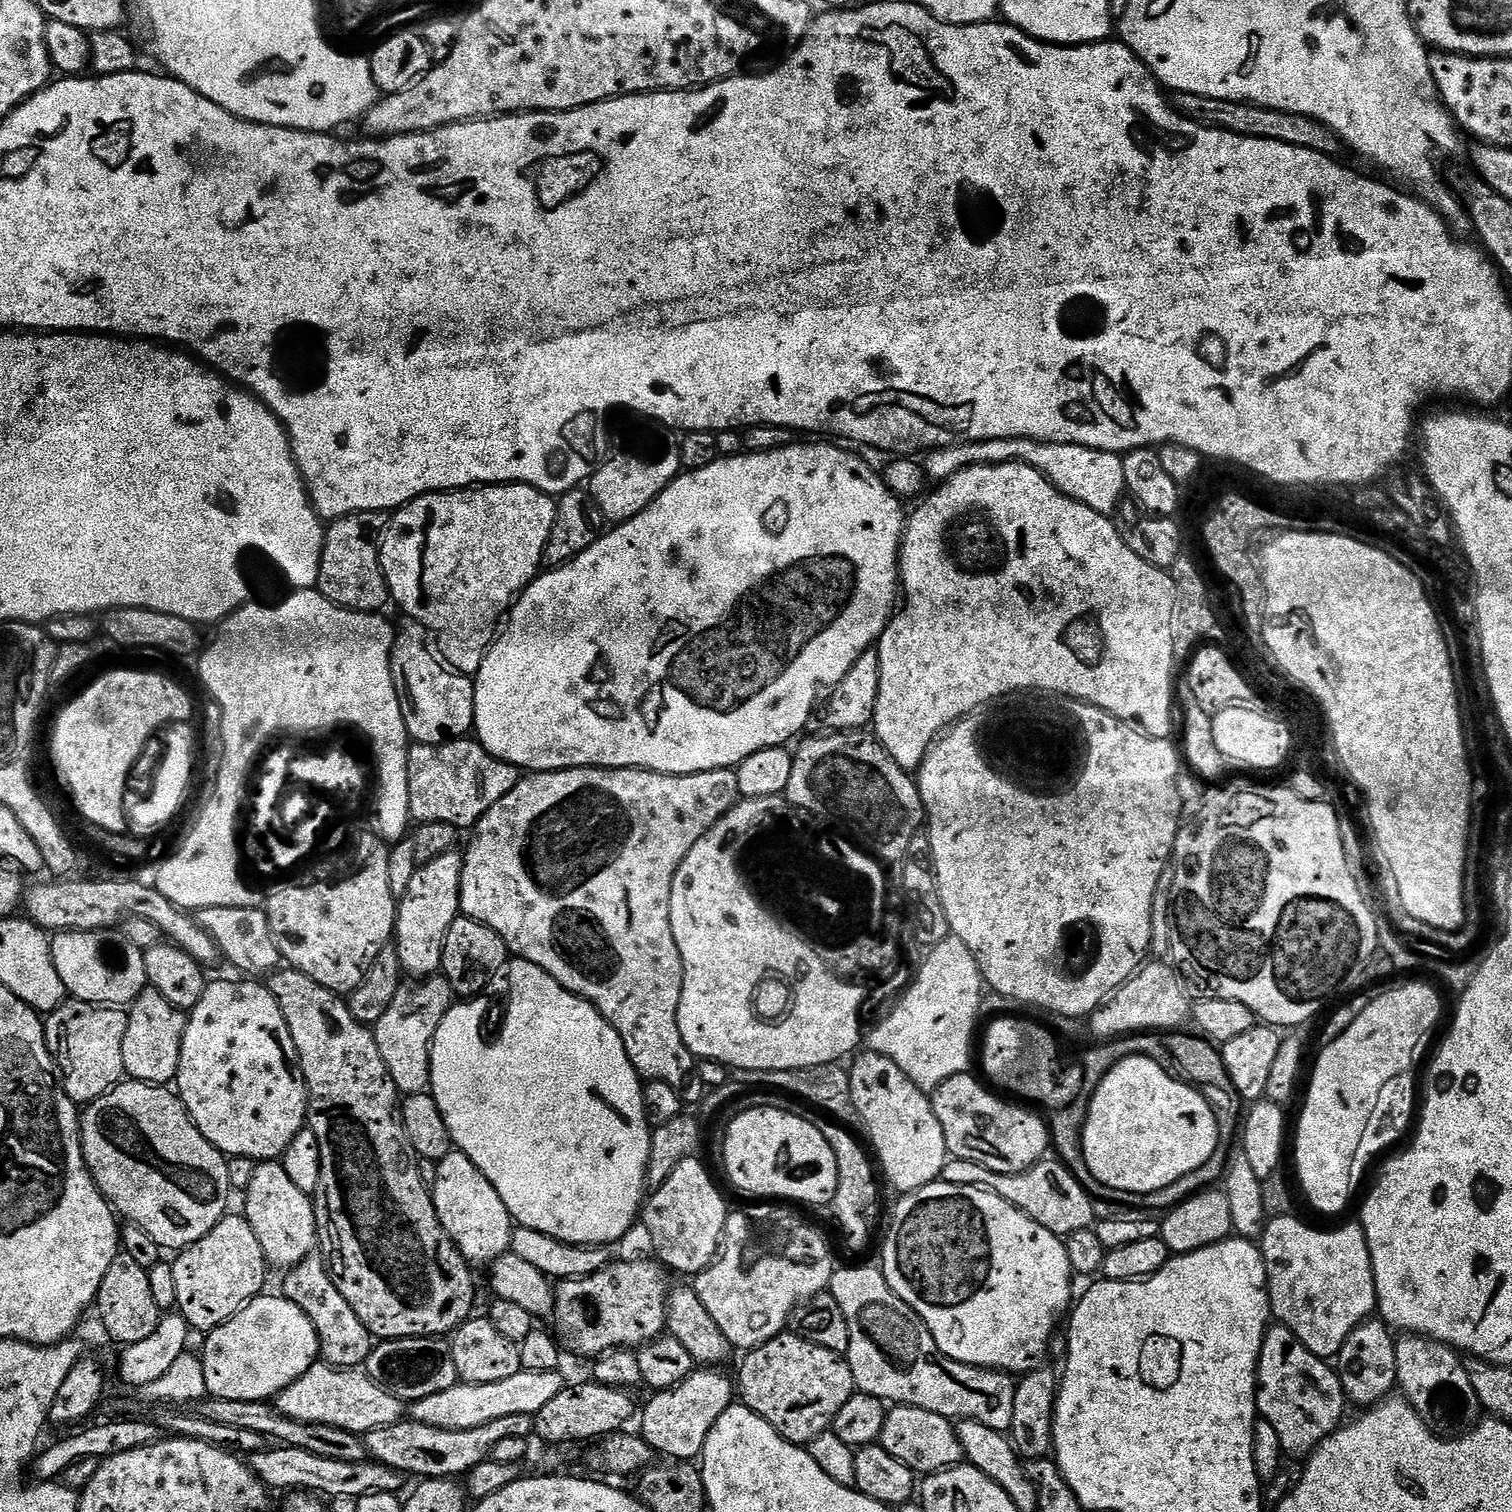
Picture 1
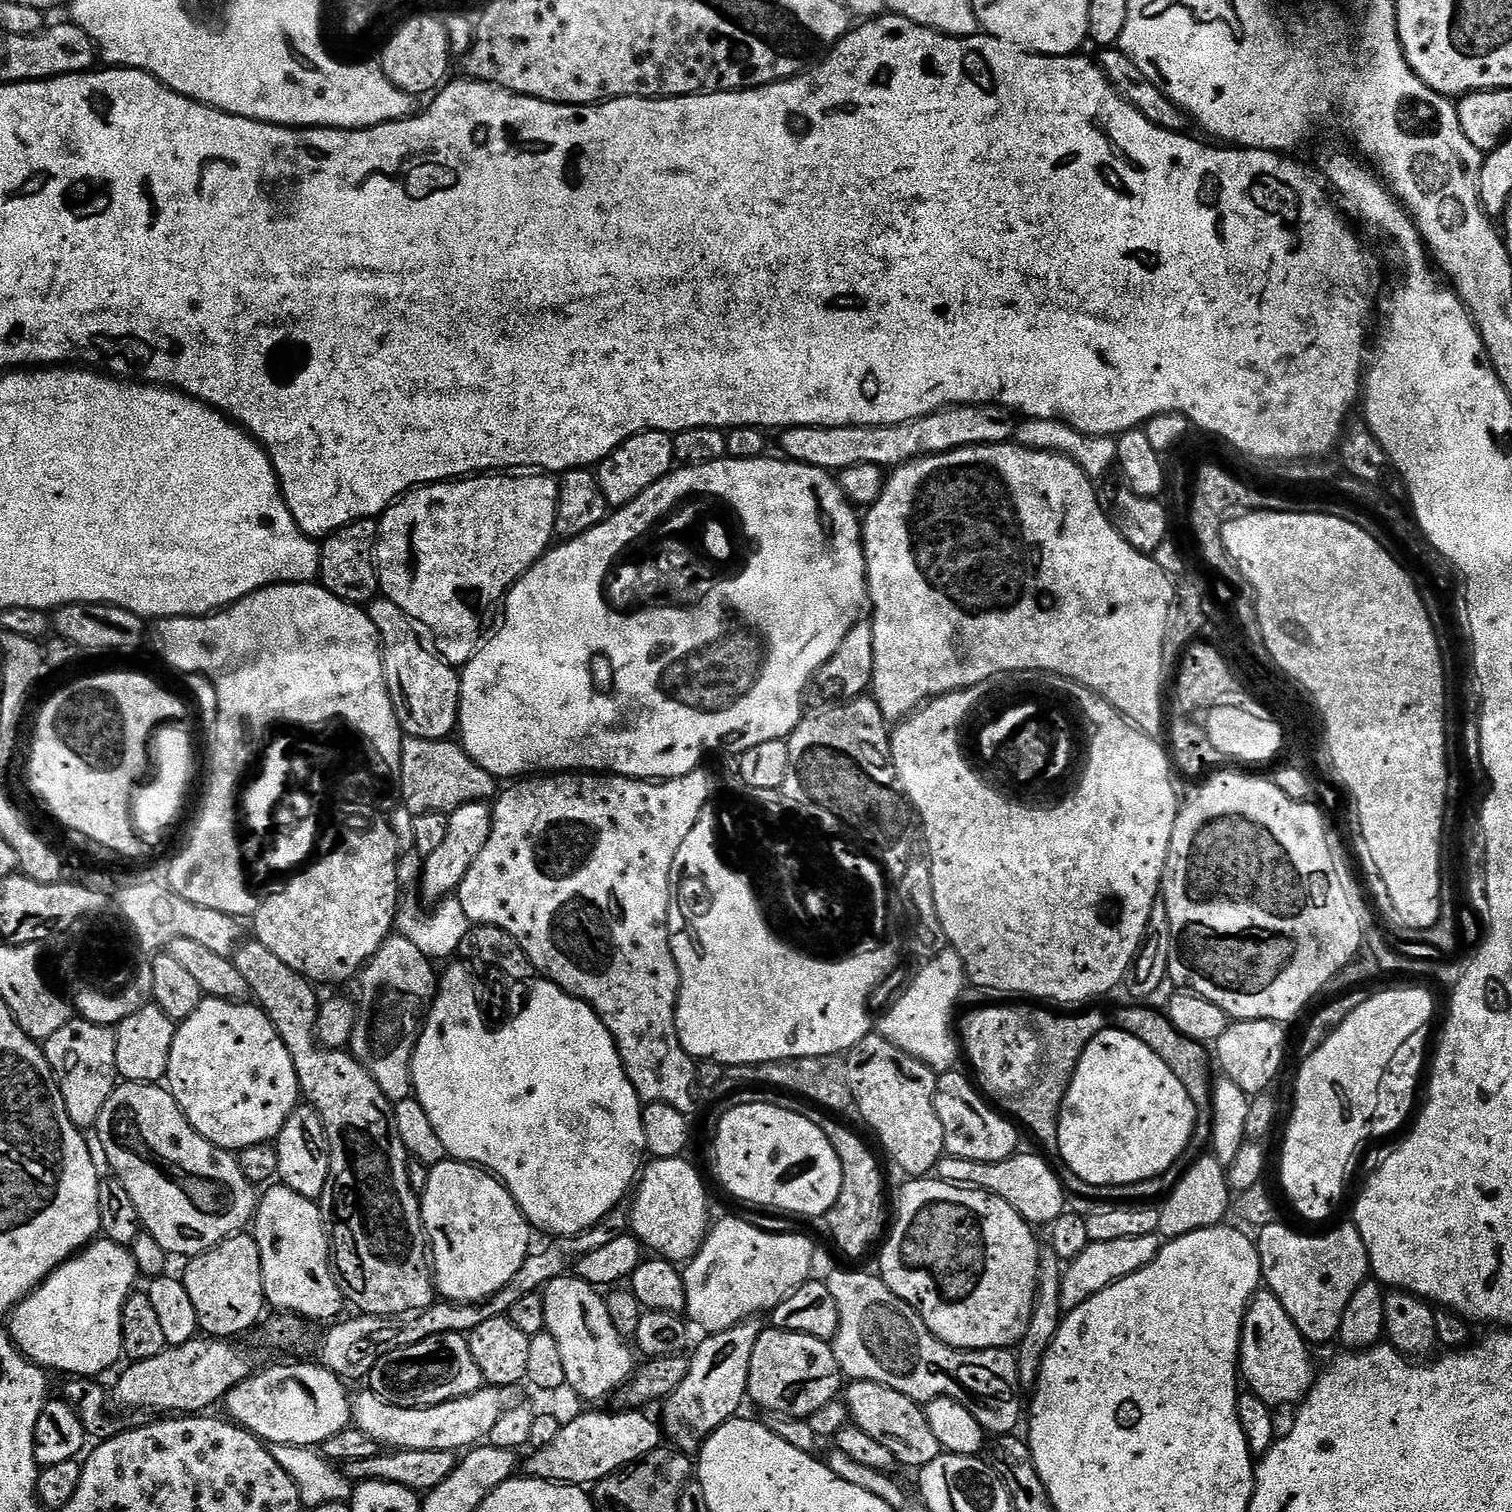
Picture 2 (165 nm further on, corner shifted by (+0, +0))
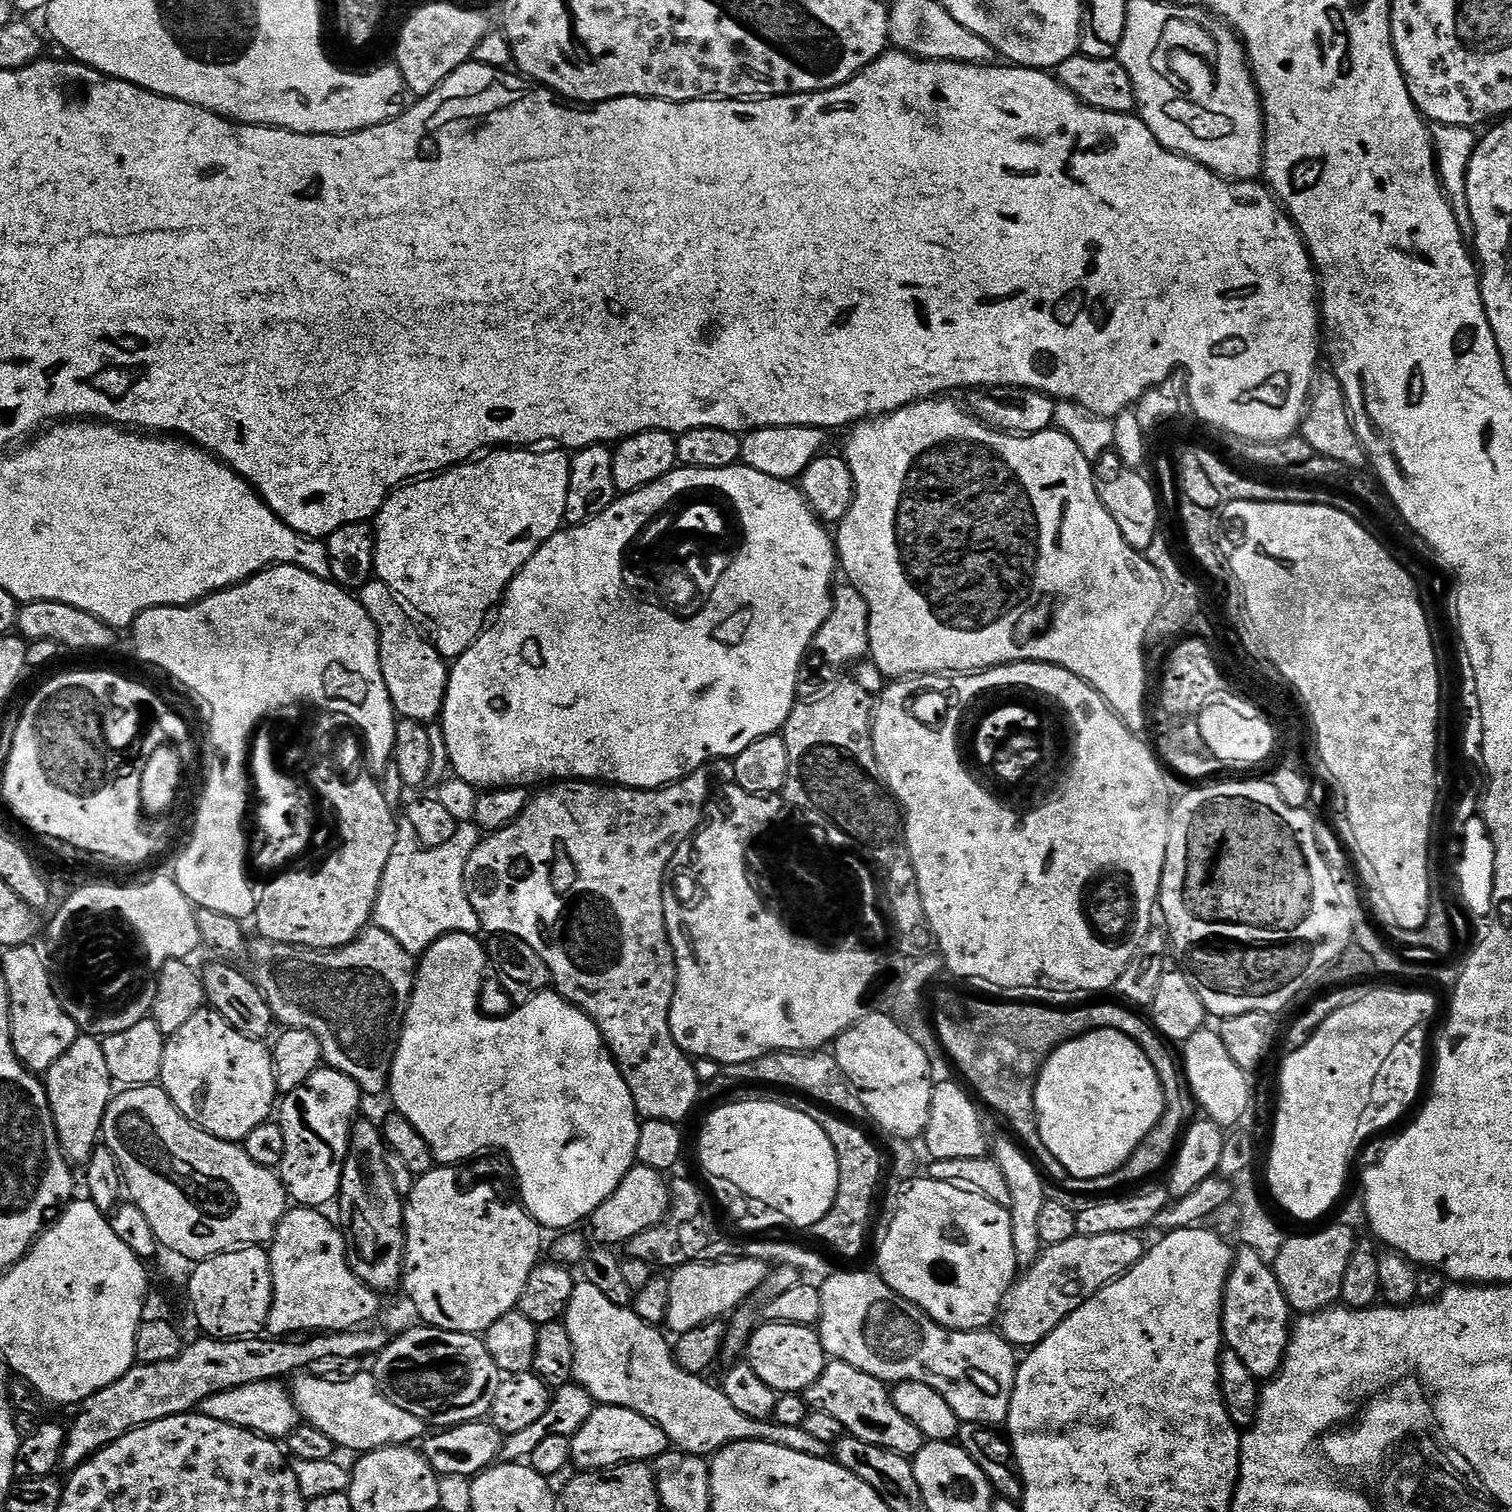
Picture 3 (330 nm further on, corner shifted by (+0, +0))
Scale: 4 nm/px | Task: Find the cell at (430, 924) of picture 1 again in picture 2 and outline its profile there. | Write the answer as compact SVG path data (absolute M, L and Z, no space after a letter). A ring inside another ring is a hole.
M472 802L462 805L449 813L445 841L433 854L425 857L422 864L422 894L430 901L437 903L453 895L473 865L474 858L482 852L492 829L492 808L486 802Z

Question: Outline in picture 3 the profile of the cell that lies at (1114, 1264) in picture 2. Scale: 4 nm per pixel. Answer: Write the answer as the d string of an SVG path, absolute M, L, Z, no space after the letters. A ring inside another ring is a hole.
M1135 1232L1075 1236L1070 1242L1047 1245L1040 1256L1004 1295L998 1331L1013 1349L1031 1350L1042 1343L1078 1306L1082 1306L1111 1280L1129 1272L1144 1256L1146 1244Z

